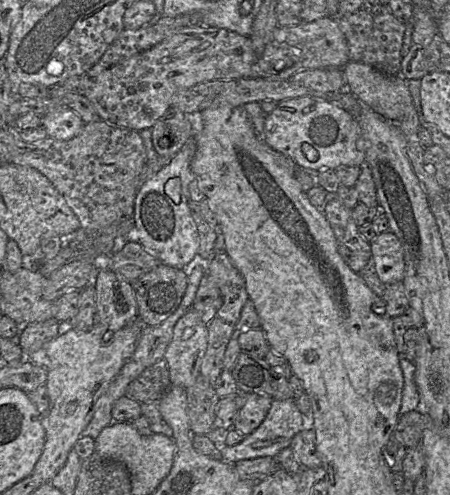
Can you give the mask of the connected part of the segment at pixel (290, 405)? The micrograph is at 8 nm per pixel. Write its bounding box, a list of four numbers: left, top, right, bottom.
[220,399,304,463]

